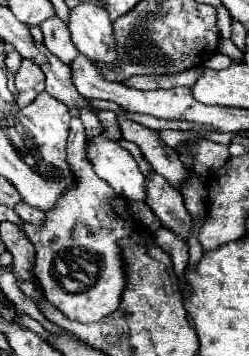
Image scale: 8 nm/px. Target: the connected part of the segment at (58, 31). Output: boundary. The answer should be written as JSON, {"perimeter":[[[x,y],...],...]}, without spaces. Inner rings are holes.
{"perimeter":[[[52,16],[50,20],[44,20],[44,24],[40,24],[40,30],[44,34],[44,46],[54,56],[58,56],[64,64],[72,64],[72,60],[76,56],[80,56],[80,50],[72,44],[66,22],[60,20],[58,16]]]}

